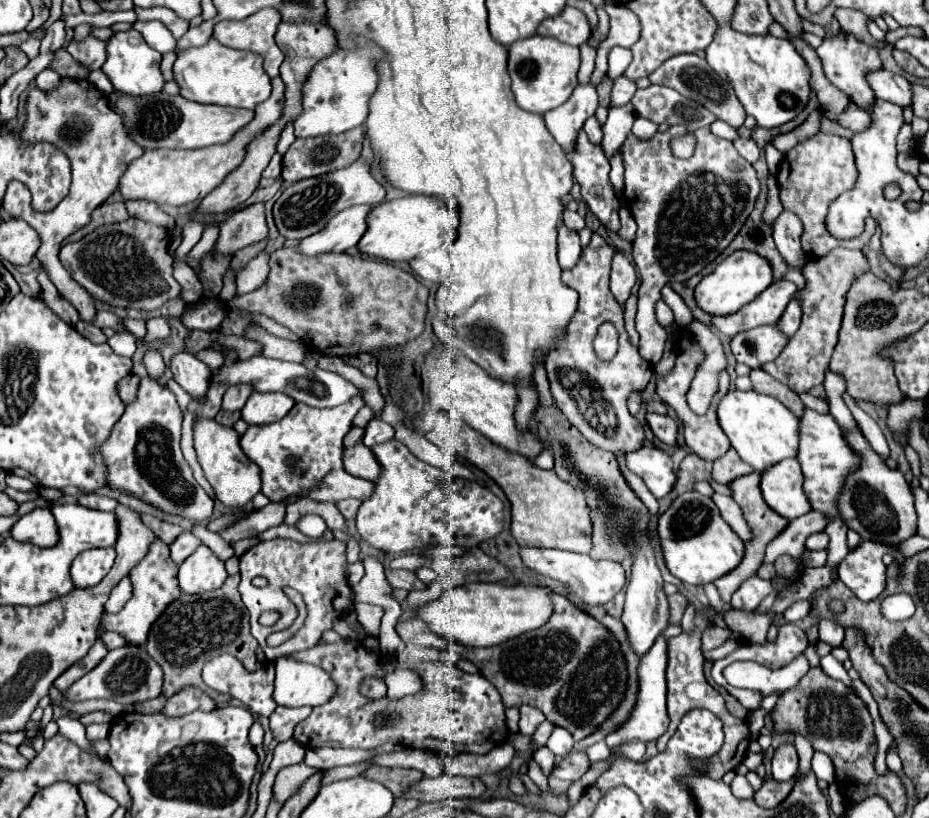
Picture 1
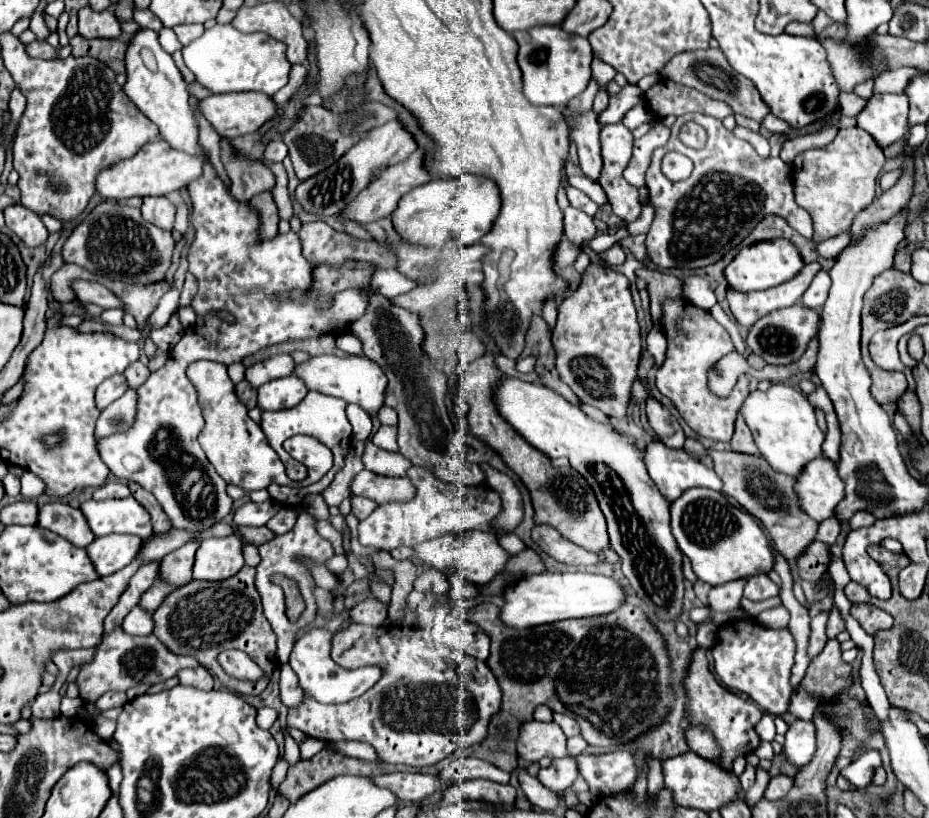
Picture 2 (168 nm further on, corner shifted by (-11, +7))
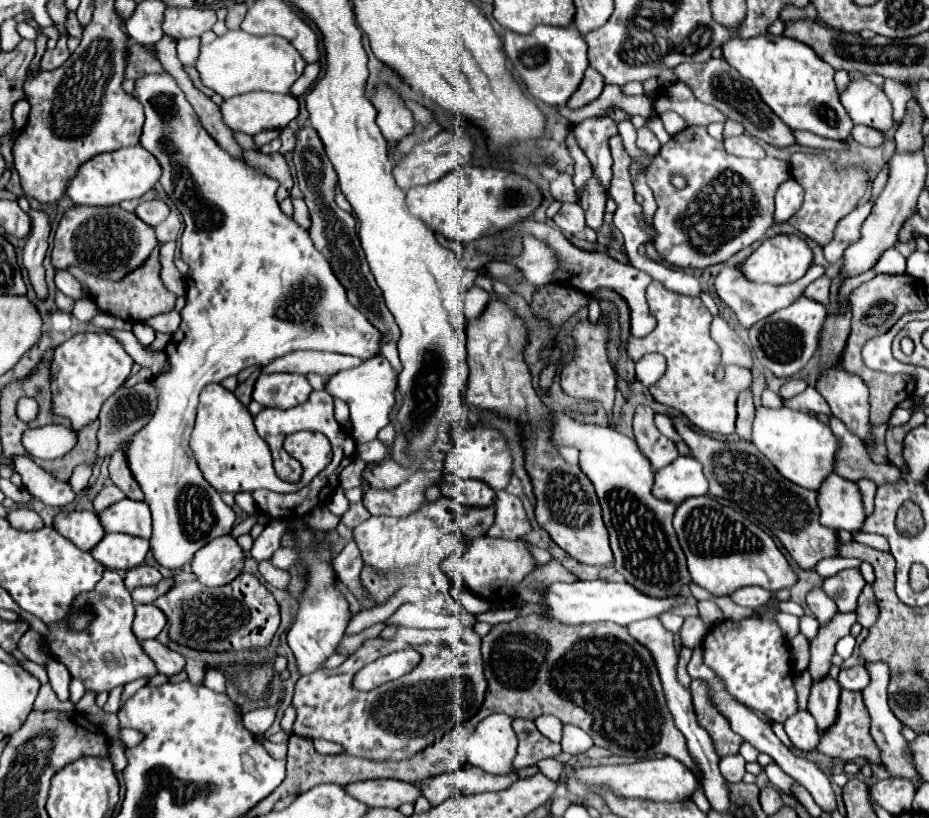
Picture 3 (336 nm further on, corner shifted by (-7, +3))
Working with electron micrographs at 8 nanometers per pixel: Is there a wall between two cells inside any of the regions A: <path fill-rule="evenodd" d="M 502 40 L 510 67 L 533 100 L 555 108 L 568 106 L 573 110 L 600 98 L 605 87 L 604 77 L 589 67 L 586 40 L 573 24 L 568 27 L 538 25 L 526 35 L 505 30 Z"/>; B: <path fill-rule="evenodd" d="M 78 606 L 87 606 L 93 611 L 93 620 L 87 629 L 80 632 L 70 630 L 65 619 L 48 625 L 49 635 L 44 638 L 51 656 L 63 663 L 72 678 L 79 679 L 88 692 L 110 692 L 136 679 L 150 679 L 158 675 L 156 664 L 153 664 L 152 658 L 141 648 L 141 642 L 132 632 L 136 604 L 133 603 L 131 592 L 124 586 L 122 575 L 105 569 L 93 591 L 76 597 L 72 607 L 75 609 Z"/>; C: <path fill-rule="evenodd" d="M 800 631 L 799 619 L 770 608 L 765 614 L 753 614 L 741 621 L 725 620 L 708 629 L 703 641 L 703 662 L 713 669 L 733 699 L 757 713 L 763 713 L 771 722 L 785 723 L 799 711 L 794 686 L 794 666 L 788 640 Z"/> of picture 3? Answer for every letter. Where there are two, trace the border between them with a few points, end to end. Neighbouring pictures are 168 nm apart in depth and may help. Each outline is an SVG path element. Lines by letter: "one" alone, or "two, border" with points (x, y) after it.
A: two, border (588, 67), (583, 72), (582, 79), (577, 88), (569, 97), (567, 105)
B: one
C: two, border (776, 611), (773, 620), (787, 640)

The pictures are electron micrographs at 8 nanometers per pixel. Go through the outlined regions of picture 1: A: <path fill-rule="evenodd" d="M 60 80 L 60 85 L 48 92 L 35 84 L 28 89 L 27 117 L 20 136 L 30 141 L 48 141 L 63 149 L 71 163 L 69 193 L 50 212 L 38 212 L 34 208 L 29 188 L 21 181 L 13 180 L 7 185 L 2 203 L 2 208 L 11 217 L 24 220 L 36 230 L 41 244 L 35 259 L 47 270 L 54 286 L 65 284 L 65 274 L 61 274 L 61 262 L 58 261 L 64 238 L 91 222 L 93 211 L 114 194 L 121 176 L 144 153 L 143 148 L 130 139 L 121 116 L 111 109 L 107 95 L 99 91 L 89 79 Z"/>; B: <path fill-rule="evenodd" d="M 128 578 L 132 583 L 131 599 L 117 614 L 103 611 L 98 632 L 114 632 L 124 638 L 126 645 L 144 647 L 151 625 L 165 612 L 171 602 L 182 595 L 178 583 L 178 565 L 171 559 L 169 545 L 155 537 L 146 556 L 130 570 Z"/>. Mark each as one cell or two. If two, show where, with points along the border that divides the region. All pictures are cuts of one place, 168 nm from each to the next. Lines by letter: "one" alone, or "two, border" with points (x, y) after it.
A: one
B: one

